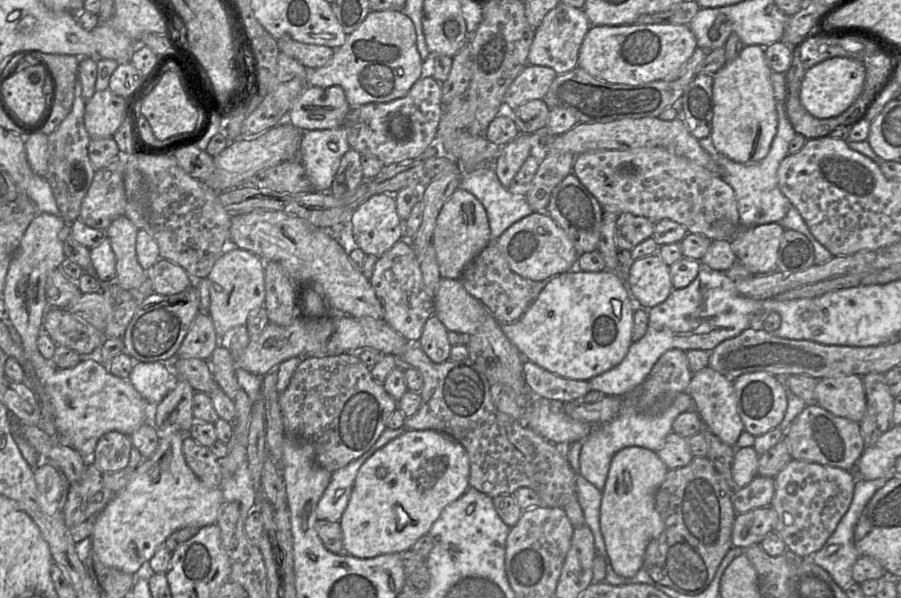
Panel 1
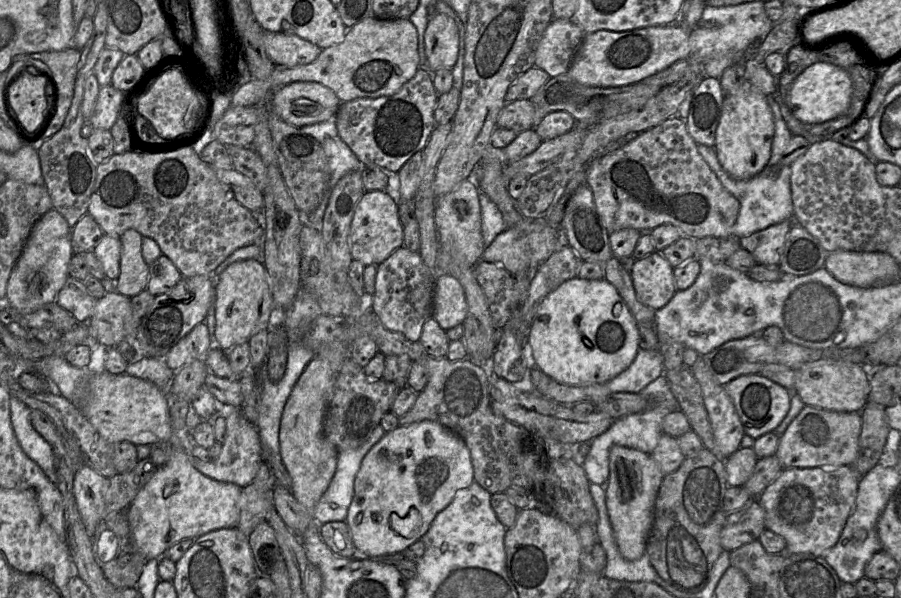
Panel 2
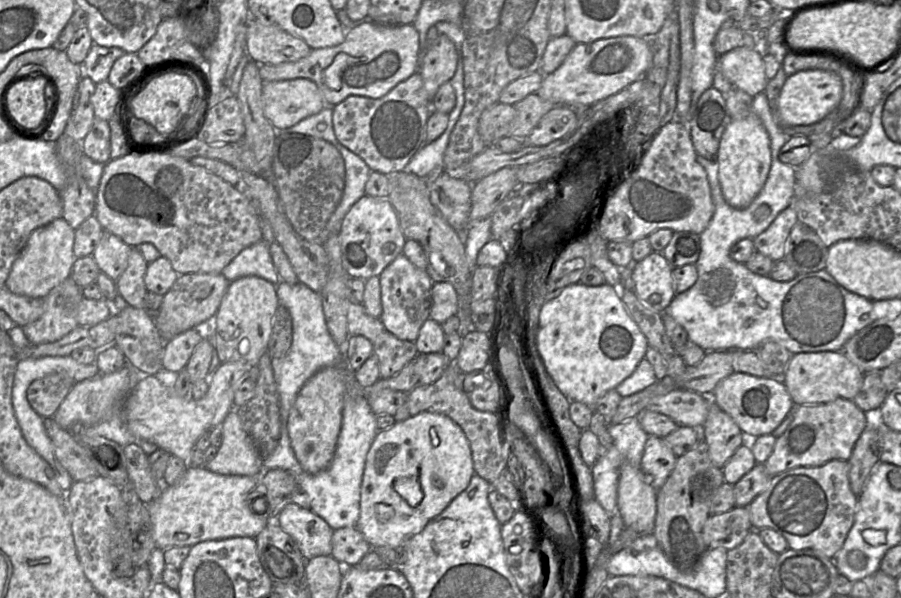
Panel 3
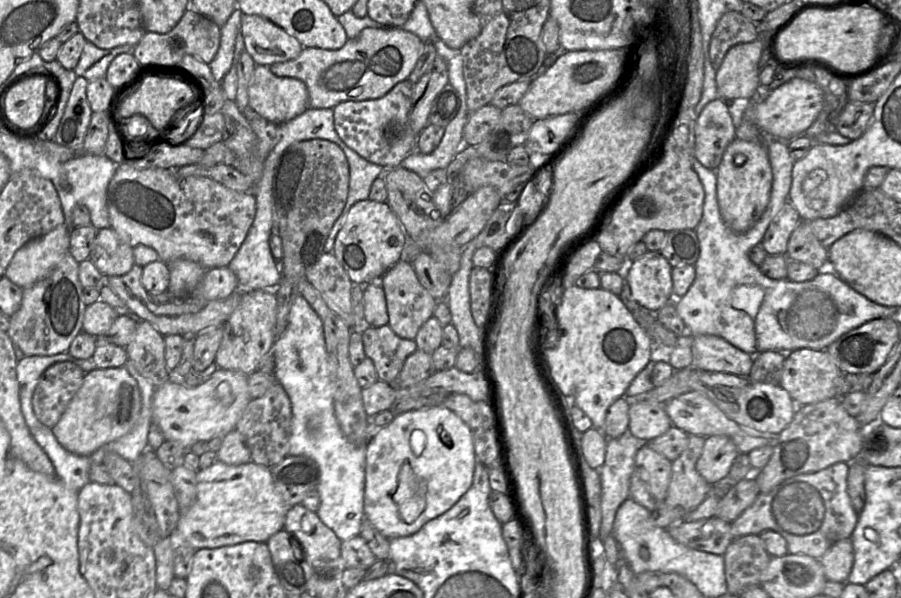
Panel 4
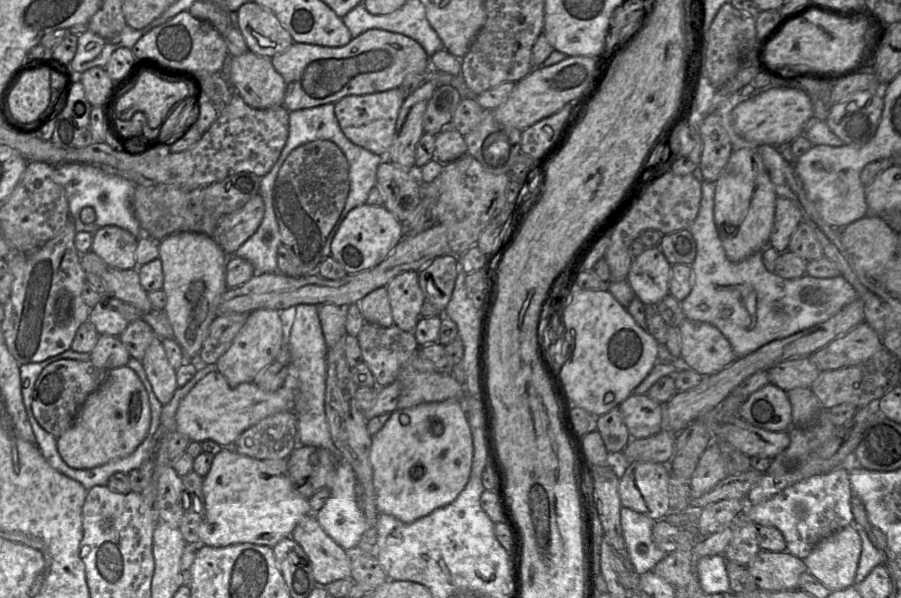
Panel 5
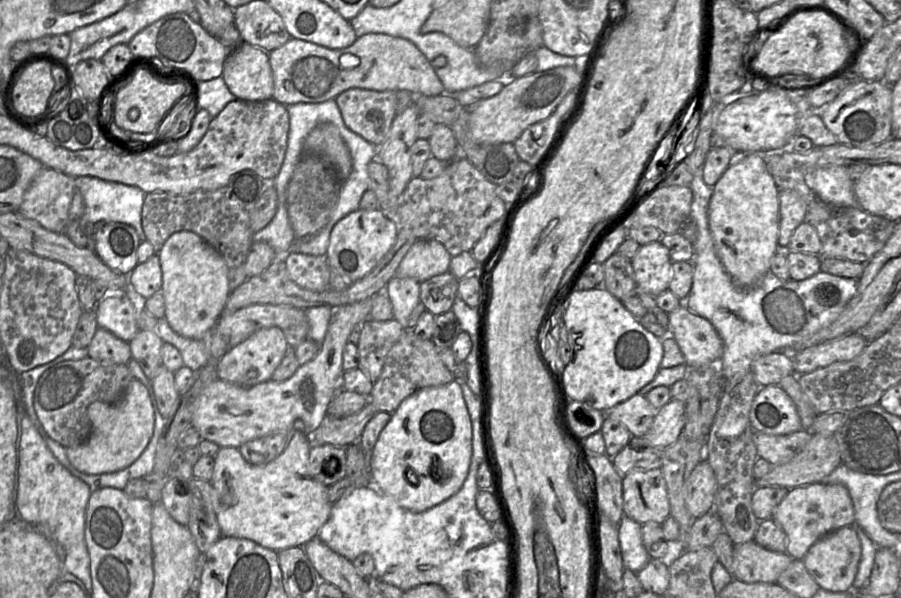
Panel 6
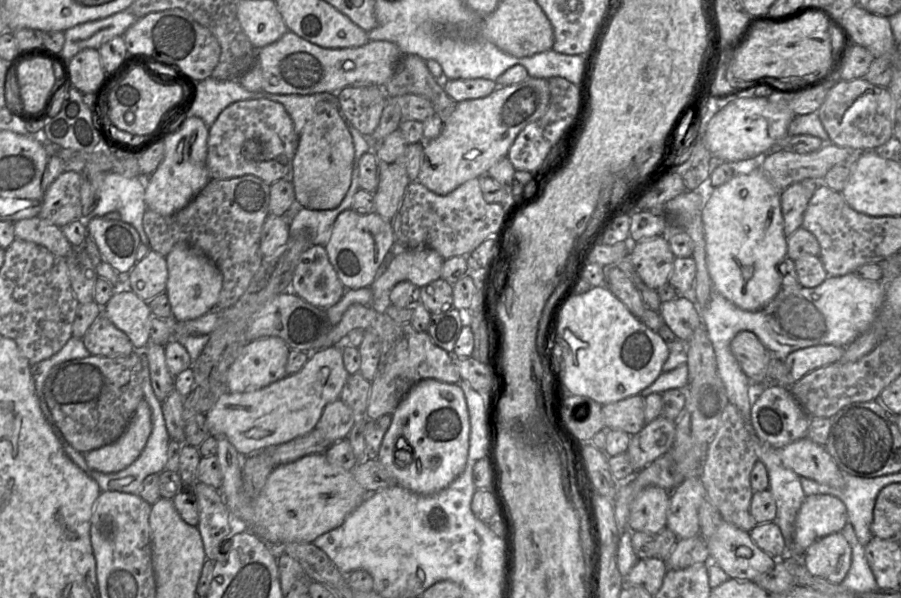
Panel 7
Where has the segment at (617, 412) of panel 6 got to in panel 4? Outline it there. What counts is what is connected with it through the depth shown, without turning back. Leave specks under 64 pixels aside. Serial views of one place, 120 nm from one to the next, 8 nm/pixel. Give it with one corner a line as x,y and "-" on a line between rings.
630,401
629,431
638,439
649,442
671,426
664,405
654,401

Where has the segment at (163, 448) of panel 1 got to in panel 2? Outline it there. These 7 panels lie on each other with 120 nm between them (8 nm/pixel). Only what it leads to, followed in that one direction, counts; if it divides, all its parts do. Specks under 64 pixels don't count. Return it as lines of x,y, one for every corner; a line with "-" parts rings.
166,394
172,435
171,456
167,464
158,467
150,481
127,508
128,520
135,541
148,560
160,559
174,544
219,529
236,528
239,522
239,498
243,488
233,483
219,482
194,468
182,449
187,438
187,422
191,402
174,394

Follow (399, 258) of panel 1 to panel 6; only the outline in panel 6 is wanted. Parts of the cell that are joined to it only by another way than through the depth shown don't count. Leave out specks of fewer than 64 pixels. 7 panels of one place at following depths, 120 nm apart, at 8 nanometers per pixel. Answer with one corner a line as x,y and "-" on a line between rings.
395,275
387,282
386,292
392,305
394,319
407,327
411,312
421,301
420,283
412,278

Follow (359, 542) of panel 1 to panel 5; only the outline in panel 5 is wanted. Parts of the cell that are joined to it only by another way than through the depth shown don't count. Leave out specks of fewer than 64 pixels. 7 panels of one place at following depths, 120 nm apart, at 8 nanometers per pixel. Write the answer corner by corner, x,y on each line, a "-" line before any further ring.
461,399
397,409
371,438
369,460
379,513
412,523
453,502
470,478
473,439

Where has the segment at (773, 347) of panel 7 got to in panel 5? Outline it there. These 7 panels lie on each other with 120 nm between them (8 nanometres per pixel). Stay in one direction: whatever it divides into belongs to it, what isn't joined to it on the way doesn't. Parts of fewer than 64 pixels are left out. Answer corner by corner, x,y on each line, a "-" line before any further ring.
699,167
692,175
701,184
701,202
698,215
689,228
696,243
696,257
691,264
693,285
689,295
681,301
681,307
686,318
706,322
719,329
730,342
737,358
746,356
773,340
787,338
822,323
858,298
853,286
840,275
834,278
814,278
806,274
798,279
779,277
766,269
762,251
757,251
740,262
731,262
726,256
714,221
715,183
705,180

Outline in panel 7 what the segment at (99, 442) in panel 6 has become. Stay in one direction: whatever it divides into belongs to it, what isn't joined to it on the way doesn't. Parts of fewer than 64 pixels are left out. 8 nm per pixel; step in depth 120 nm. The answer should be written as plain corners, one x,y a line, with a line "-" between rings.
143,398
123,434
114,442
84,454
87,465
102,473
116,473
141,454
152,431
151,409

